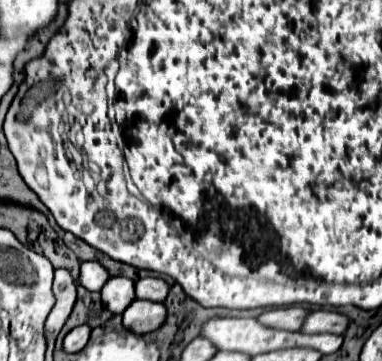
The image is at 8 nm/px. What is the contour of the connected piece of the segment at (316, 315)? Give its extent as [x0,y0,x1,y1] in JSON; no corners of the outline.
[301,311,349,335]

